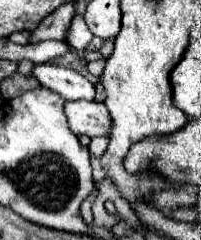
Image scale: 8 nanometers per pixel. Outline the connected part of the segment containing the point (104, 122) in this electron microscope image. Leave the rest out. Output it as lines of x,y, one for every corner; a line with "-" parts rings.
65,102
65,116
69,122
69,130
77,136
105,136
111,126
109,112
103,102

